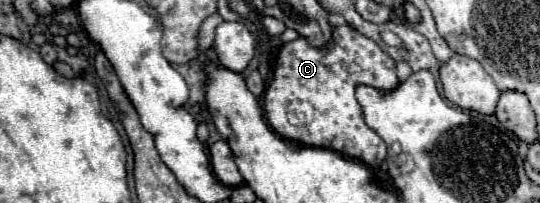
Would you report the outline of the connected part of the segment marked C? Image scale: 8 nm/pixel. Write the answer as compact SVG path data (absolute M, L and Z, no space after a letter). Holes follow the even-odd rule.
M348 24L334 28L332 42L324 48L312 48L302 36L294 42L282 44L274 62L274 78L264 94L264 112L268 124L286 140L300 142L304 146L318 146L340 152L342 156L360 160L370 168L380 168L386 158L386 144L370 130L362 118L362 106L354 92L356 84L372 86L380 92L392 92L398 88L396 64L380 50L376 42L358 34ZM292 100L306 100L314 106L314 118L306 126L292 126L288 122L286 108Z

